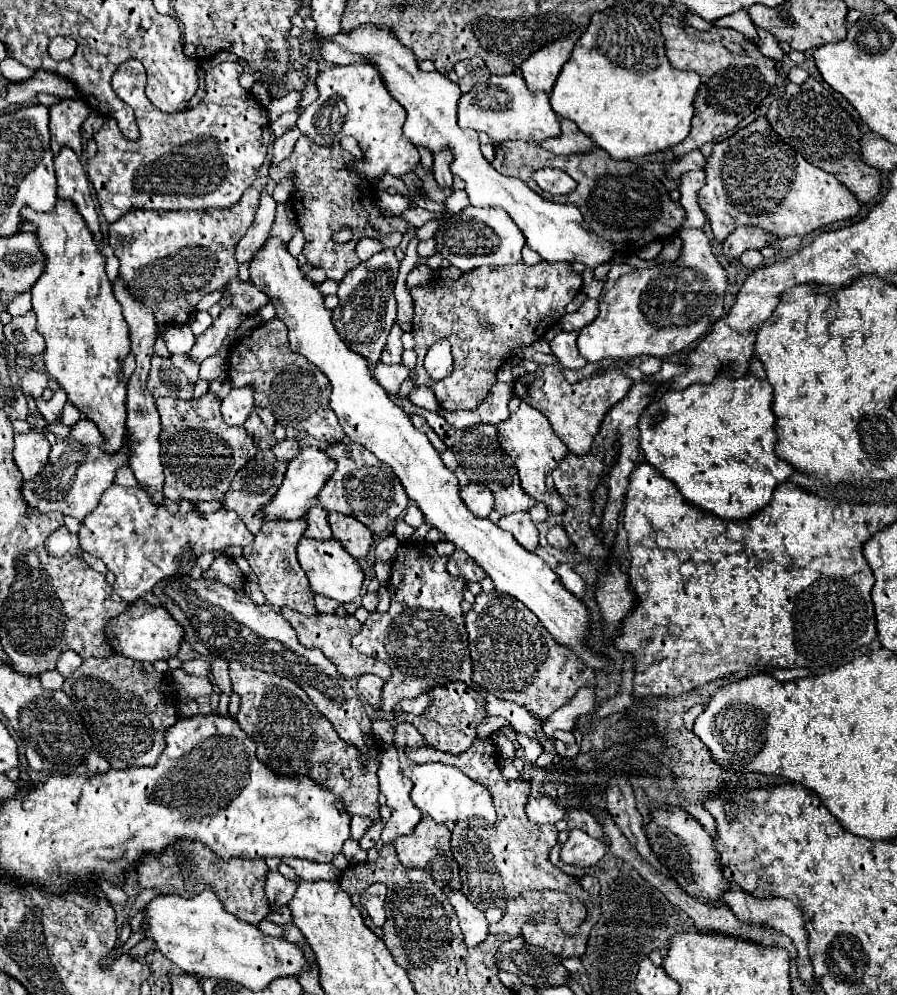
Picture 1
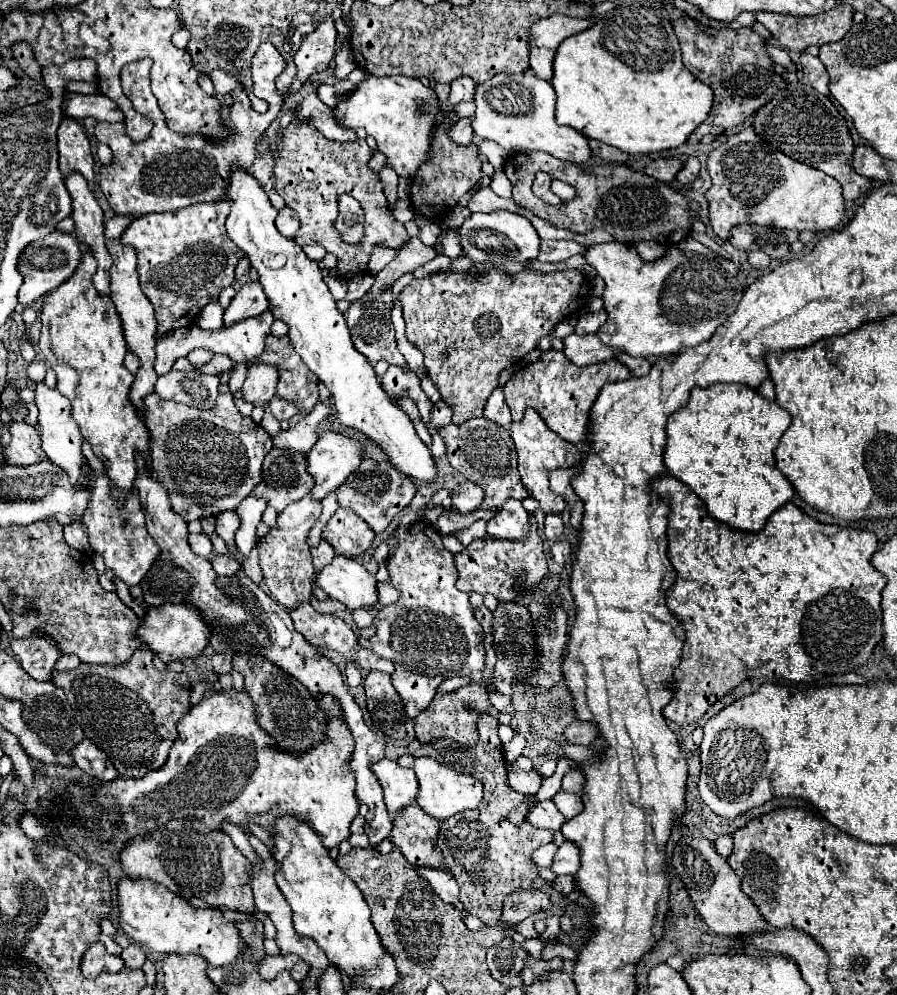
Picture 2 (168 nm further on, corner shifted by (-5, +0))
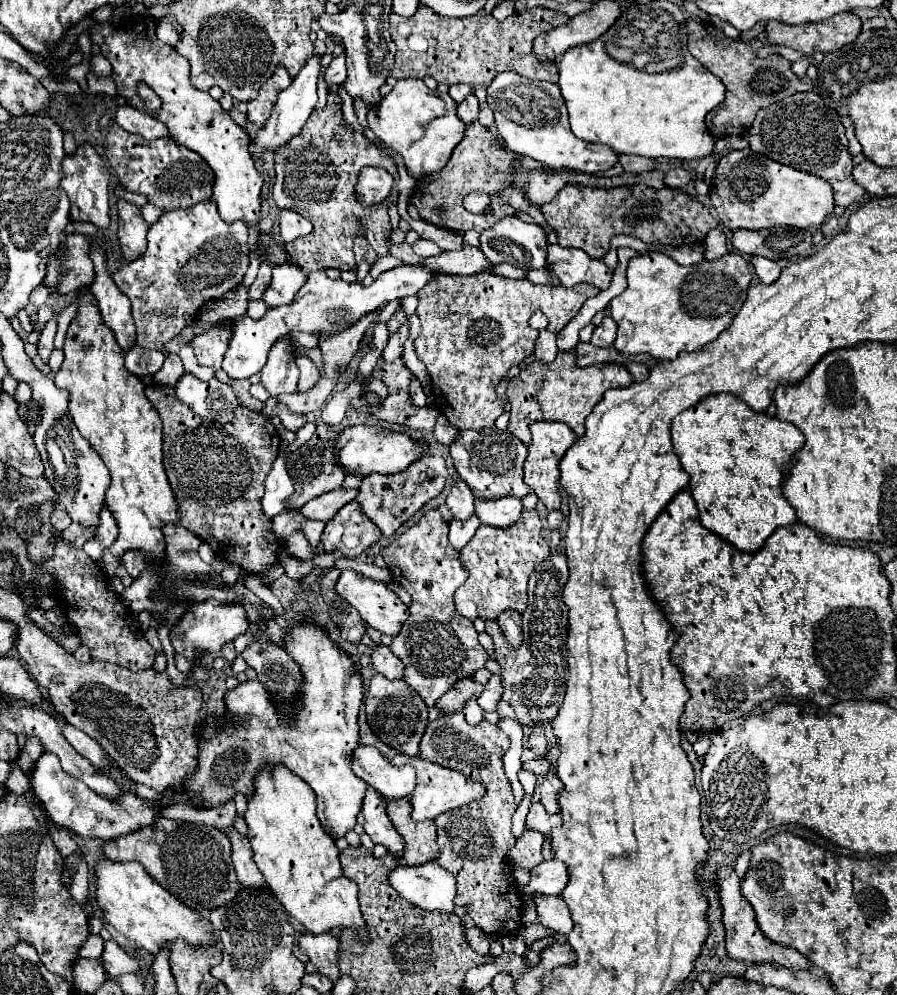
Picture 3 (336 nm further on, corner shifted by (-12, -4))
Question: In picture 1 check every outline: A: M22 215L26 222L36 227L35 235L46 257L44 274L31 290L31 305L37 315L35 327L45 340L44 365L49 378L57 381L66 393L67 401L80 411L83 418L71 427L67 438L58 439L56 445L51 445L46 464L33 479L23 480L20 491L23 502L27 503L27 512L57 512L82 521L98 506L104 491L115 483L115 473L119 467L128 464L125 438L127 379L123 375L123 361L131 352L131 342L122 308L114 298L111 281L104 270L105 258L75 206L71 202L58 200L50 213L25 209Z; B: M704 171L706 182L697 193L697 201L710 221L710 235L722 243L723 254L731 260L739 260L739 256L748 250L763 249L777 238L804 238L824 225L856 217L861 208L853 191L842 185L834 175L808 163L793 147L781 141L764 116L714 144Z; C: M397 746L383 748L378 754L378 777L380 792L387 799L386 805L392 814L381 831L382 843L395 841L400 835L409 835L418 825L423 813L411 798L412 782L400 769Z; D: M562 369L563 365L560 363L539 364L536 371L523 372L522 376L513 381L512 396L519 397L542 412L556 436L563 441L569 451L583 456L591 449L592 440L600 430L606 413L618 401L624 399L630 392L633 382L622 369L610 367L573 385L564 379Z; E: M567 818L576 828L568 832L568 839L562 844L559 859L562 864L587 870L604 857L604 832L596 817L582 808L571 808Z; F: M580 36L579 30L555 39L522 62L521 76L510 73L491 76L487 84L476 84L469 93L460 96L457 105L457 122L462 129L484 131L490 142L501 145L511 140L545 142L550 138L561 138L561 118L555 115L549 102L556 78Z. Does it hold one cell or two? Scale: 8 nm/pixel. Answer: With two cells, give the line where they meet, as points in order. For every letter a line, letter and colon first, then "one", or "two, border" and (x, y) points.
A: two, border (83, 418), (97, 428), (102, 438), (100, 447), (107, 453), (116, 452), (125, 442)
B: two, border (777, 237), (760, 226), (739, 225), (721, 242)
C: one
D: one
E: two, border (576, 828), (581, 828), (591, 836), (601, 838)
F: two, border (520, 76), (532, 90), (543, 90), (548, 93)

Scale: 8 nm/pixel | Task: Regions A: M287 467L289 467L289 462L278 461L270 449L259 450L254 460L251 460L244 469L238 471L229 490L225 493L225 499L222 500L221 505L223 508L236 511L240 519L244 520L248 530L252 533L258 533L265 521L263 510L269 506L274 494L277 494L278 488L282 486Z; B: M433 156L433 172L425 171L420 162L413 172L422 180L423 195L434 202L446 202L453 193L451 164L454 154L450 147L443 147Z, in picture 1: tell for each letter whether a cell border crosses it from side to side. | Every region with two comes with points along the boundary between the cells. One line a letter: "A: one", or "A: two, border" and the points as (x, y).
A: one
B: two, border (433, 172), (433, 176), (439, 184), (452, 188)

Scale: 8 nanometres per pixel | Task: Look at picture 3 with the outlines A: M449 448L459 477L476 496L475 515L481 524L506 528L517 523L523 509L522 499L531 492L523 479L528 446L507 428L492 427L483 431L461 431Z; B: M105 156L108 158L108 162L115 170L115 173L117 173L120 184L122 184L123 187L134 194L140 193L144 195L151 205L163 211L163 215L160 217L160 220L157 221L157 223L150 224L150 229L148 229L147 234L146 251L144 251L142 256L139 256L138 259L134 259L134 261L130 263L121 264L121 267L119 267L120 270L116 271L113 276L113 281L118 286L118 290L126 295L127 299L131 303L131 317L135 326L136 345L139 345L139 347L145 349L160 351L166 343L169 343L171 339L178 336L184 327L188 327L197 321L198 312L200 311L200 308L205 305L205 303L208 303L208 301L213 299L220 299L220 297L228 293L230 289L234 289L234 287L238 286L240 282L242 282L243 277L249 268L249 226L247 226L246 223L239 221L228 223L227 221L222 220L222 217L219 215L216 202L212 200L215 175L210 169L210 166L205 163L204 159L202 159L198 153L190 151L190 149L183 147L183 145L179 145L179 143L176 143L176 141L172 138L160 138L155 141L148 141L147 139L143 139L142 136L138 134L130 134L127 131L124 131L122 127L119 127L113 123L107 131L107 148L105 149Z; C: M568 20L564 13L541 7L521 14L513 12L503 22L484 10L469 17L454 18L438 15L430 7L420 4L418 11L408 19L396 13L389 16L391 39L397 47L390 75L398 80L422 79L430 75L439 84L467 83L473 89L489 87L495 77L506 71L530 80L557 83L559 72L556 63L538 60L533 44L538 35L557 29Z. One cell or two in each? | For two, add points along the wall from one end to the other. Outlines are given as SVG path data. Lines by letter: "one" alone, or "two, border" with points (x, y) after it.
A: two, border (476, 497), (498, 498), (513, 495), (521, 500)
B: two, border (211, 199), (198, 201), (185, 208), (173, 208), (163, 212)
C: one

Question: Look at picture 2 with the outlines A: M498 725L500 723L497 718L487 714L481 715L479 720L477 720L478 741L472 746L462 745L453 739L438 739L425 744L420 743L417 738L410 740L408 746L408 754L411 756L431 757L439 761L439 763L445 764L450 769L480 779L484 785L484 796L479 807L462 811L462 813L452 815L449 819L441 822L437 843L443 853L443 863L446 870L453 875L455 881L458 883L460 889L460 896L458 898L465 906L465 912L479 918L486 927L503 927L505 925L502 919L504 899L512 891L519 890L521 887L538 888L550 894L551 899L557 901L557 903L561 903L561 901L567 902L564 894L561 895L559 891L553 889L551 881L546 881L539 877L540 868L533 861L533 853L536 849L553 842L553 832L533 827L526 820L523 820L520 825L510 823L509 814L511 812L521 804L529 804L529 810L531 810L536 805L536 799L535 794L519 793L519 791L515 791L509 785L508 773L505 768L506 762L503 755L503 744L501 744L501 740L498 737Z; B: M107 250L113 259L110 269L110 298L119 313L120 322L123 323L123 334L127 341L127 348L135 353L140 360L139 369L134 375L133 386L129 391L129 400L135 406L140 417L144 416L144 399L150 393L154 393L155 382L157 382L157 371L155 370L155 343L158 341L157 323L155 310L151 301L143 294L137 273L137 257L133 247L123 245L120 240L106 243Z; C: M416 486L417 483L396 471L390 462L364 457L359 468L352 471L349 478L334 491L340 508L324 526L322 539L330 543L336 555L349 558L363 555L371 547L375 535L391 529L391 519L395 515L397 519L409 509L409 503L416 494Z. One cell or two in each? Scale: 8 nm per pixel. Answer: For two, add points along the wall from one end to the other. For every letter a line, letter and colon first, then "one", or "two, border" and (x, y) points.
A: one
B: one
C: two, border (340, 508), (344, 507), (355, 513), (376, 533)

